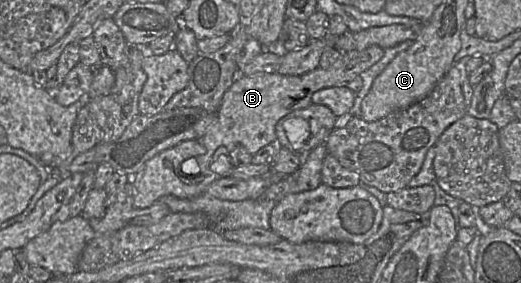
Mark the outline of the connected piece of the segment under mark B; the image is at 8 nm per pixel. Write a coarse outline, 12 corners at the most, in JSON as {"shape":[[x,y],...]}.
{"shape":[[373,45],[299,76],[238,74],[216,119],[196,139],[207,150],[276,142],[280,119],[316,91],[346,85],[381,60]]}

